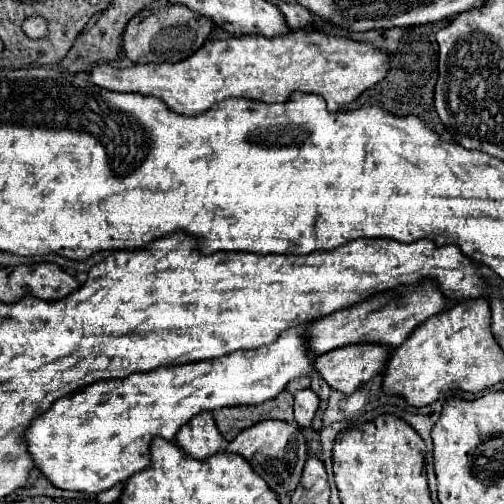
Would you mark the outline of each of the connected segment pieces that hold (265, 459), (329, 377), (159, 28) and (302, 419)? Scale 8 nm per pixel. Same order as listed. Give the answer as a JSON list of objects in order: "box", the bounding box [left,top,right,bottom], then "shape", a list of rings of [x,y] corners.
[{"box":[228,419,308,495],"shape":[[[274,419],[262,421],[258,425],[252,425],[250,429],[244,429],[242,433],[238,433],[238,437],[228,445],[228,451],[238,453],[246,461],[250,461],[254,471],[278,495],[290,493],[290,491],[296,489],[296,485],[300,481],[300,475],[302,475],[302,467],[304,467],[306,457],[308,457],[306,439],[304,439],[300,427],[292,425],[292,423],[286,423],[286,421],[274,421]]]},{"box":[316,345,392,395],"shape":[[[344,345],[320,355],[316,369],[332,389],[350,395],[384,371],[390,351],[392,349],[386,345]]]},{"box":[124,5,212,63],"shape":[[[164,5],[156,11],[142,11],[134,15],[124,31],[124,53],[132,63],[176,63],[198,51],[212,31],[212,21],[190,11],[184,5]]]},{"box":[294,389,320,427],"shape":[[[312,389],[298,391],[294,397],[296,397],[296,401],[294,401],[294,419],[296,419],[296,423],[300,427],[310,427],[312,417],[318,411],[320,397],[316,397],[316,393]]]}]

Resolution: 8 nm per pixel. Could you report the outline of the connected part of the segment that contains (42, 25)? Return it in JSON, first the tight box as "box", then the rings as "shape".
{"box":[24,17,46,37],"shape":[[[30,17],[24,21],[24,31],[28,37],[44,37],[46,35],[46,21],[42,17]]]}

